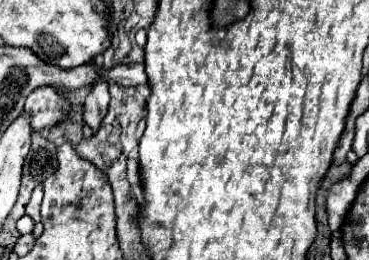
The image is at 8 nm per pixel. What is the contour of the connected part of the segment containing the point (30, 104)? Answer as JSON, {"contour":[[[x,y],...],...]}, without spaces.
{"contour":[[[52,87],[34,89],[24,105],[24,111],[30,115],[32,129],[42,131],[44,127],[54,127],[68,113],[70,105],[60,97]]]}

